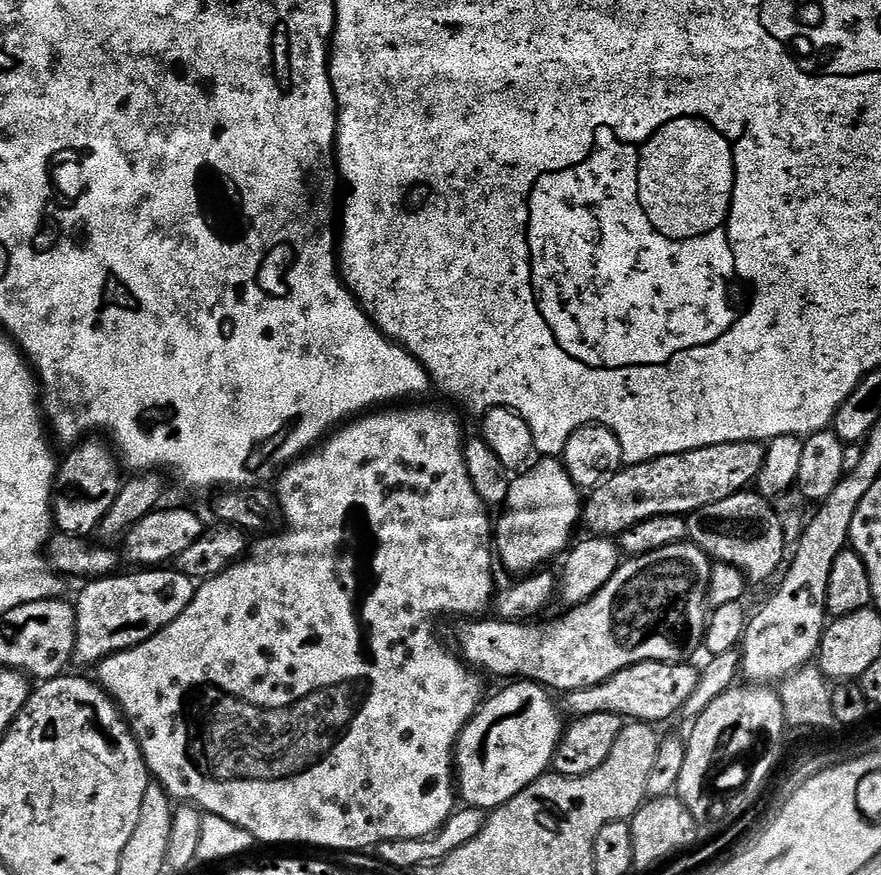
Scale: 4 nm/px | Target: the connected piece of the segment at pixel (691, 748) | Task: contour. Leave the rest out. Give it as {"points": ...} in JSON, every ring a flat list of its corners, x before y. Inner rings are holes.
{"points":[[751,682,733,686,714,698,700,717,691,721,690,728,692,733,686,736,686,763,675,795,700,822,712,812,716,788,724,788,720,800,726,807,733,808,736,814,743,813,751,800,759,798,764,779,775,770,784,752,786,725,779,691]]}

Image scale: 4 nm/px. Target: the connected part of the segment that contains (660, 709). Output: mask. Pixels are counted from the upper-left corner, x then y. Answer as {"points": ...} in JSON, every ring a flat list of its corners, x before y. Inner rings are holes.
{"points":[[666,662,638,663,619,671,597,687,572,691,565,695,567,708,575,717,594,713,610,713,636,722,660,726,663,720,679,713,686,706,686,698,694,694,700,681,701,669,689,662,667,664]]}

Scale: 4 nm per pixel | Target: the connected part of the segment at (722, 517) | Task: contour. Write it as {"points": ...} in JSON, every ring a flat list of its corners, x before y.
{"points":[[759,491,734,493,732,497,689,513,686,519,688,540,697,544,713,561,739,568,749,585,766,583,772,575,775,577,781,571,785,563,786,543,782,525,773,501,767,496,761,496]]}

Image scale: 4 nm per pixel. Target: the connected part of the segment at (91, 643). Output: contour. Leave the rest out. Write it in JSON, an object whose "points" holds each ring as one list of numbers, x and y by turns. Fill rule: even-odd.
{"points":[[132,570,129,576,120,575,114,574,85,583,80,597,74,600,76,645,72,651,72,658,77,665,80,663,96,666,106,656,115,656,117,652,125,652,135,644,146,642,163,628,170,626,170,622,178,619,186,610,186,606,190,606,190,602,196,597,197,581,175,570]]}

